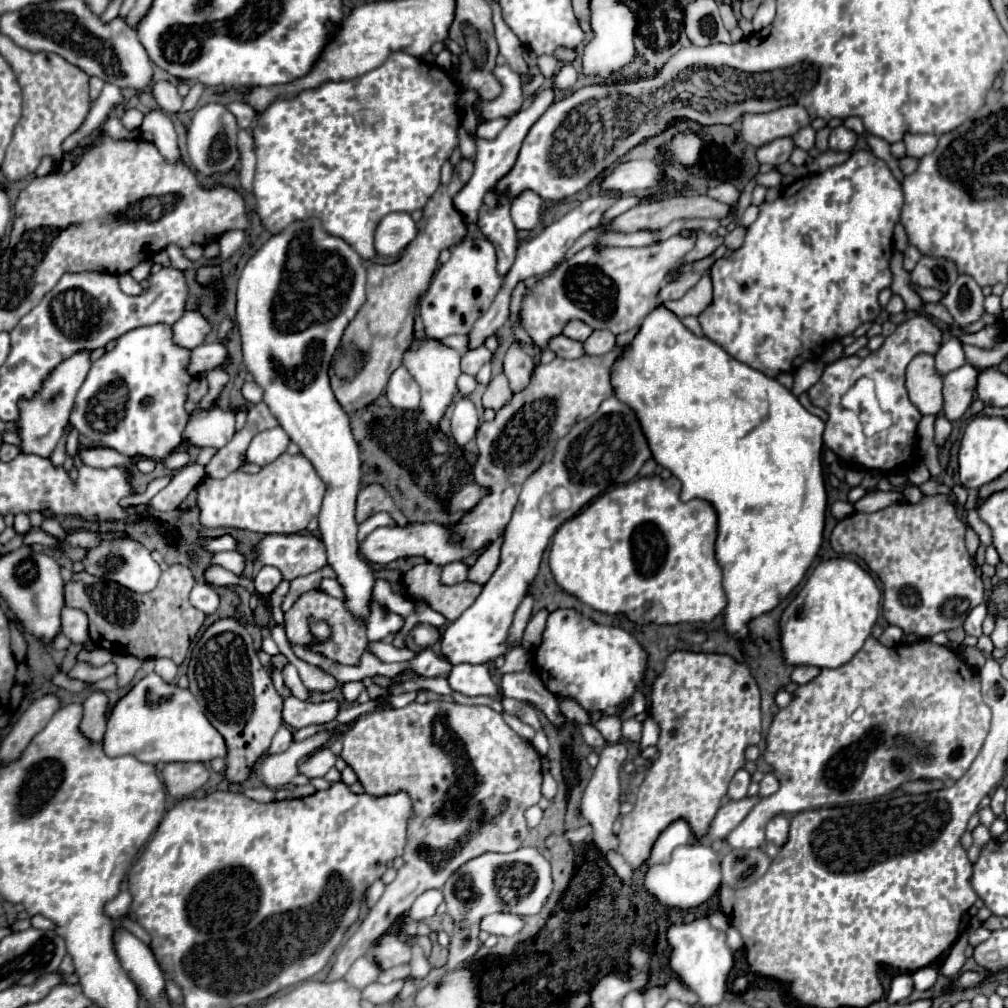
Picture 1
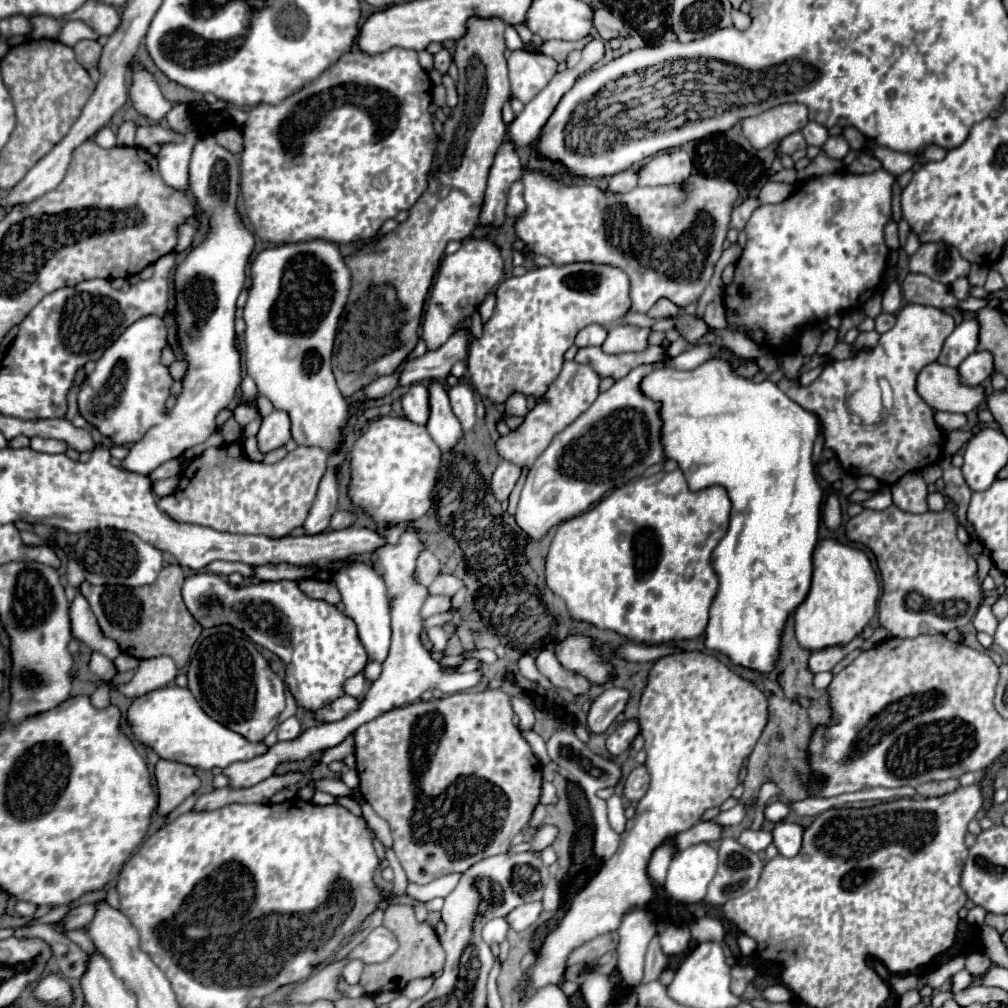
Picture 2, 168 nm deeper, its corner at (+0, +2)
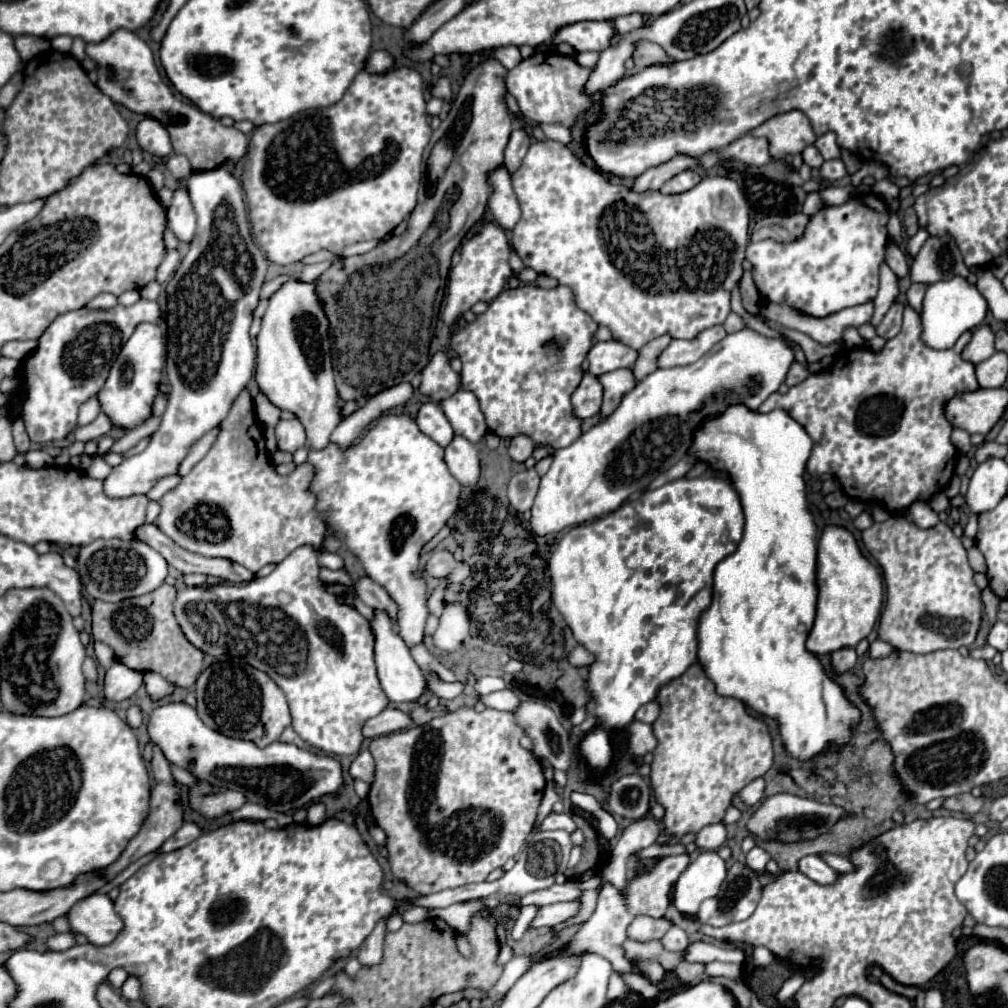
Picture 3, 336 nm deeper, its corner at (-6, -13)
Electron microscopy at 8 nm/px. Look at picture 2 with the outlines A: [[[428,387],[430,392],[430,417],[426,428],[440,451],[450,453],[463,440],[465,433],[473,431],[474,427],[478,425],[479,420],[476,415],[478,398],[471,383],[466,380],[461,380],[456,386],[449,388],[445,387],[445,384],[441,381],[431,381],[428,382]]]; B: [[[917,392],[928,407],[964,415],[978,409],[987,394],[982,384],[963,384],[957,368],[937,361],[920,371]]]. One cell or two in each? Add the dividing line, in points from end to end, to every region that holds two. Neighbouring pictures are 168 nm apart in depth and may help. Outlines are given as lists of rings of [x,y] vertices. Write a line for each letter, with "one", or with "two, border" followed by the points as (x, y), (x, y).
A: two, border (448, 388), (446, 391), (450, 407), (464, 433)
B: one

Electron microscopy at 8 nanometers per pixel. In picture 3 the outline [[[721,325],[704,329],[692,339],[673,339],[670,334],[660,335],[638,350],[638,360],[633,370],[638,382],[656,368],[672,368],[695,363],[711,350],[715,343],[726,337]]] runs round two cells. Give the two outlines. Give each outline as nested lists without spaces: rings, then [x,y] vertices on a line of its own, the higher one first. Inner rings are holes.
[[[721,325],[704,329],[692,339],[673,339],[657,357],[657,368],[672,368],[695,363],[726,337]]]
[[[670,334],[660,335],[652,341],[646,343],[638,350],[638,360],[634,363],[633,370],[635,379],[638,382],[644,379],[646,375],[653,373],[657,368],[657,357],[666,346],[673,341]]]

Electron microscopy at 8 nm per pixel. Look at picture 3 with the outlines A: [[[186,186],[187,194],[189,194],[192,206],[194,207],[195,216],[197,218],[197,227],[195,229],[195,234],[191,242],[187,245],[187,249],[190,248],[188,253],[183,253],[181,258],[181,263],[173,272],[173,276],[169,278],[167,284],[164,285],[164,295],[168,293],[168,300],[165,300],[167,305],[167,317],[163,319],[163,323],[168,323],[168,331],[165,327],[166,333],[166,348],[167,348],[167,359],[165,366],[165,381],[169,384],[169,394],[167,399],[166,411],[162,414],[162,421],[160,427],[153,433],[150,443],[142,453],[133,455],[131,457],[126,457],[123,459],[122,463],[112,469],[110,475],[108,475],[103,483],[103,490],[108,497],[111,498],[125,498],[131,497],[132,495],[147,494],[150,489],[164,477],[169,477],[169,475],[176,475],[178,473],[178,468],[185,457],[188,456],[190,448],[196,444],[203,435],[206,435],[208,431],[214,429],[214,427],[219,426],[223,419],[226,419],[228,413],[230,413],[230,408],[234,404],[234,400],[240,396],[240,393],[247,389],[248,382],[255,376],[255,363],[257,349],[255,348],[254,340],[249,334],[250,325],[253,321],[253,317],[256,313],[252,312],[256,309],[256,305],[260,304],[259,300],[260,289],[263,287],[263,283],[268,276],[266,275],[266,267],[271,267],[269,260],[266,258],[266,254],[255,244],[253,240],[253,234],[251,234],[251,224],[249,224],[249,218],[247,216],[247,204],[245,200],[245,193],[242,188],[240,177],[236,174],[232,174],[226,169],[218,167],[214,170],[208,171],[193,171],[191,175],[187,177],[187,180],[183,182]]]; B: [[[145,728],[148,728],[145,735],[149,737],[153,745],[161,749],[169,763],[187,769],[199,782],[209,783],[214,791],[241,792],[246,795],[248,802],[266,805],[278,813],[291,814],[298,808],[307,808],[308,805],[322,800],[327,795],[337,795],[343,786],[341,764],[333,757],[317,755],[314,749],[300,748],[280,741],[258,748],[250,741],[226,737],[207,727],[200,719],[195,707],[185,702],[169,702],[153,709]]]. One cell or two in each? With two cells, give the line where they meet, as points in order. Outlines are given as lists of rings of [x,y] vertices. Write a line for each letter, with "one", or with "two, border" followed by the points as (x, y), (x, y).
A: one
B: one

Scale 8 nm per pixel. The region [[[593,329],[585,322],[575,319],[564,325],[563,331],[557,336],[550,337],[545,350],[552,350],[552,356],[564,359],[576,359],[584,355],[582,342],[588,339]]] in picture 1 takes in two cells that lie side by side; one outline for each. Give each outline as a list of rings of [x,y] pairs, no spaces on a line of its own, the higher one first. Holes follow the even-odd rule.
[[[575,319],[570,320],[567,324],[564,325],[563,331],[561,334],[572,338],[572,340],[584,342],[584,339],[588,339],[590,334],[592,334],[593,329],[585,322]]]
[[[557,334],[557,336],[550,337],[545,347],[546,352],[552,350],[552,356],[558,356],[564,359],[576,359],[584,355],[582,342],[572,340],[564,334]]]

